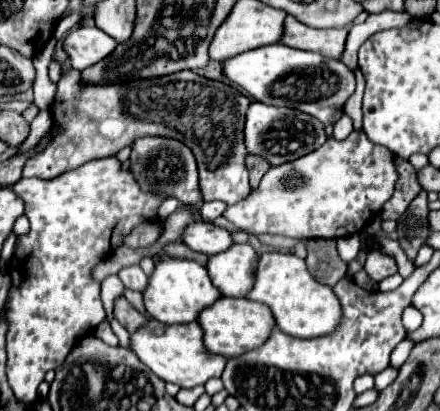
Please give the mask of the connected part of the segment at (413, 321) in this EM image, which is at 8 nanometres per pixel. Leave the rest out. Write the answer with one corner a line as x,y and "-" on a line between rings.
409,306
409,308
403,310
403,326
405,326
407,332
415,332
421,326
421,320
423,320
423,316
417,308

